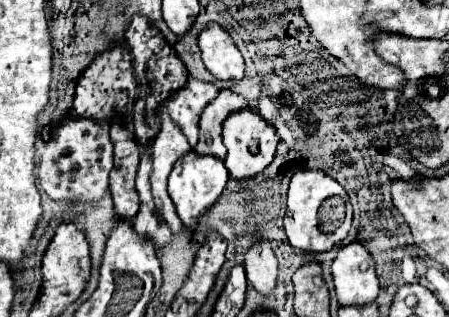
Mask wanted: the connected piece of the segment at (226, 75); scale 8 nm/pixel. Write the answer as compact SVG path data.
M206 26L198 36L202 60L208 72L222 82L238 82L244 78L244 60L232 38L218 26Z

